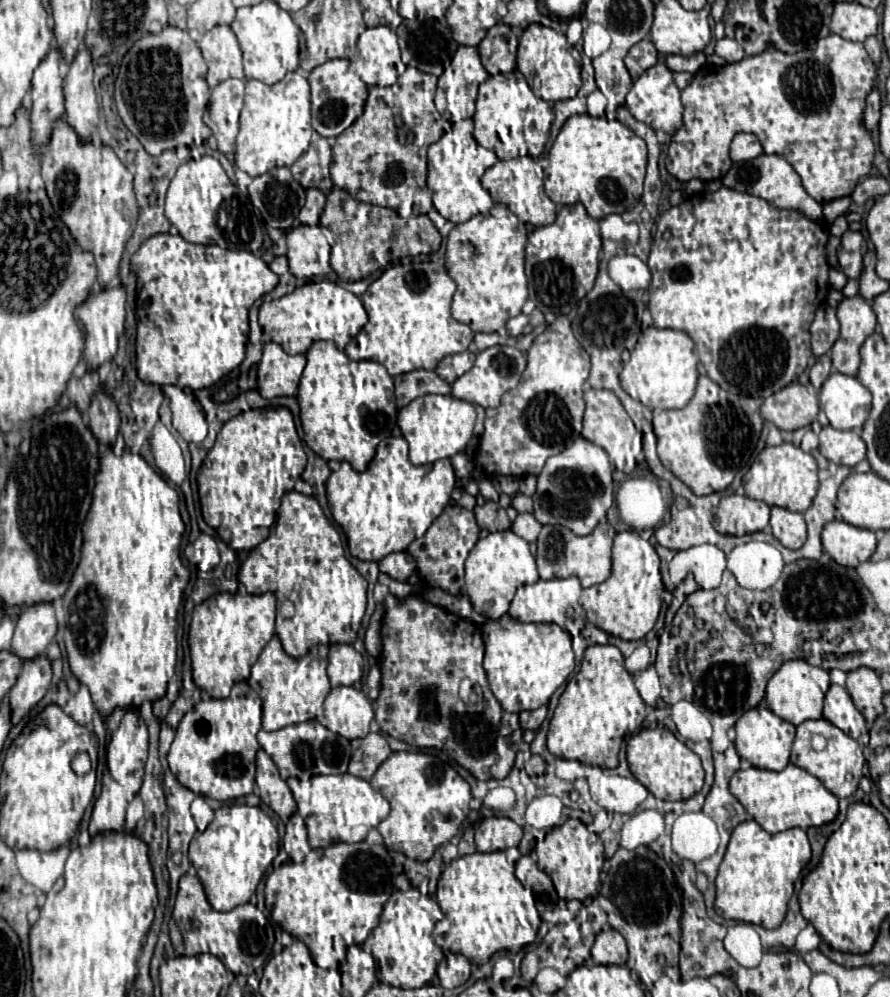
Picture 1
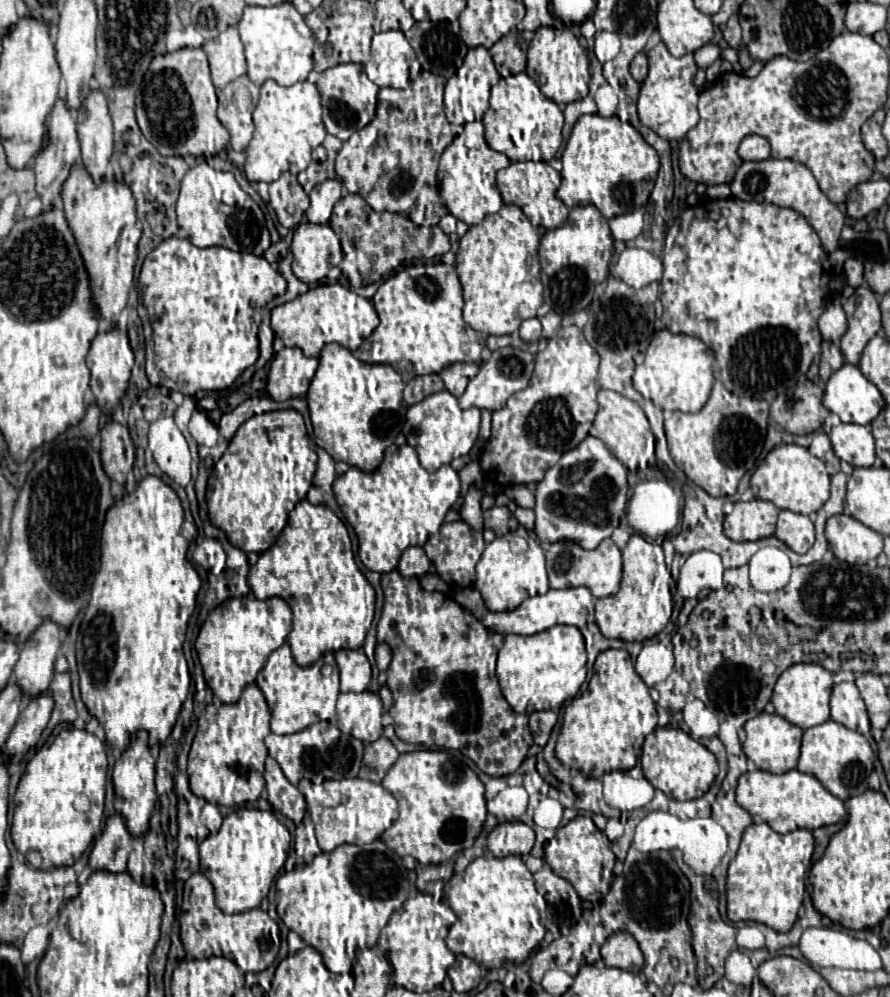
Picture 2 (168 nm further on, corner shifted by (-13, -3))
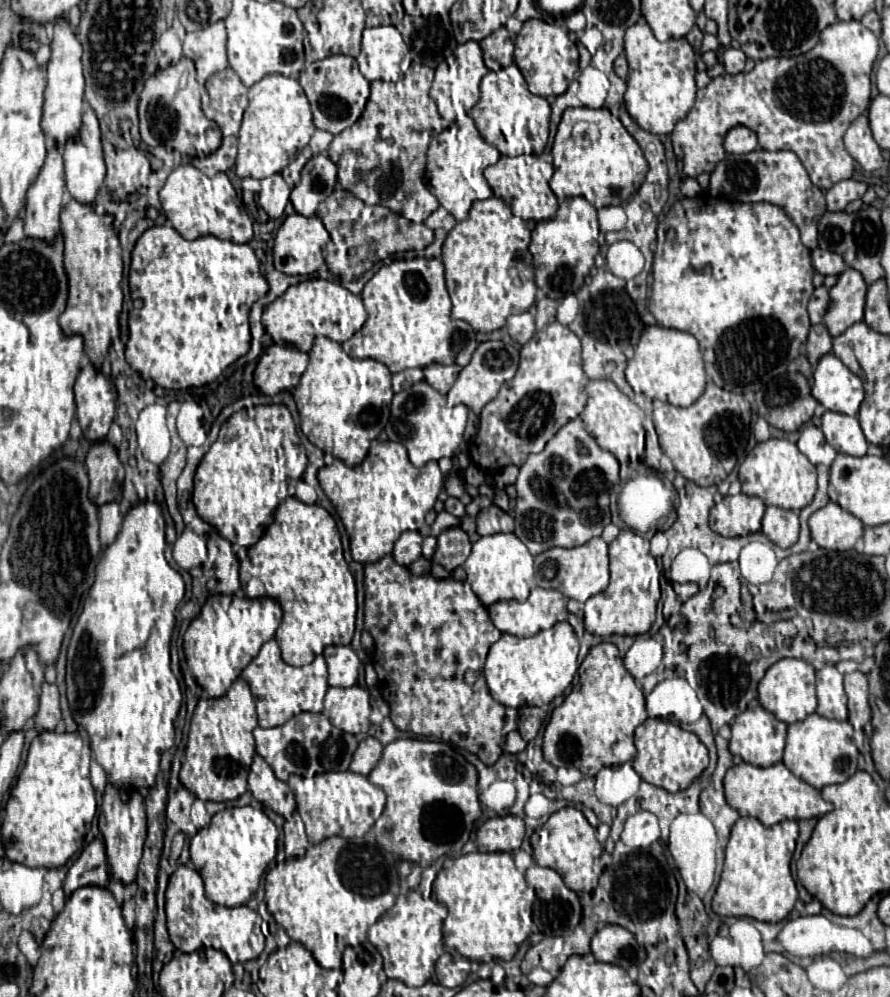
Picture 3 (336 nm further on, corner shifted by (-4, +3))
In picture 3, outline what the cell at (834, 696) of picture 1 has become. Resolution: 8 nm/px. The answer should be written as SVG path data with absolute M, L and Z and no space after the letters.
M824 665L816 673L816 693L818 693L818 715L828 719L846 721L848 719L848 697L844 691L842 675L834 665Z

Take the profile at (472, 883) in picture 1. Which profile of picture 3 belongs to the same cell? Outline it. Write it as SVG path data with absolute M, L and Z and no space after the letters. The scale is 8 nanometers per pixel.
M508 852L462 855L450 869L442 869L434 879L434 893L448 907L444 921L445 950L468 957L470 961L510 961L533 926L532 907L537 899L534 889L524 881Z

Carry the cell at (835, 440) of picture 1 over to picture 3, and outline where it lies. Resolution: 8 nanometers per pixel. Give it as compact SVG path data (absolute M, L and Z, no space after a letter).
M826 411L822 415L822 431L824 431L826 441L838 453L846 453L846 455L852 455L852 457L866 455L868 443L864 439L858 417Z

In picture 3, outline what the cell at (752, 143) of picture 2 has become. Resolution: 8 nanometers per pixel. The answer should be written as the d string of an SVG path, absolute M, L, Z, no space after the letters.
M734 127L724 139L724 149L726 153L750 153L758 149L756 133L748 127Z

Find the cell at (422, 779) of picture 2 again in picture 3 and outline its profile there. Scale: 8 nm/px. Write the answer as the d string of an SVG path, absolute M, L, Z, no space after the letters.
M398 739L384 747L384 755L372 769L368 779L382 787L388 803L384 813L374 823L376 841L390 853L398 853L402 859L418 863L422 867L432 865L446 853L458 853L470 837L476 819L482 815L478 801L478 773L462 757L462 753L450 743L442 741L420 741L420 739Z

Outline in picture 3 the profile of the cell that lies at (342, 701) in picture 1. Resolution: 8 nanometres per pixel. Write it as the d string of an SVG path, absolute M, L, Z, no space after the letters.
M358 685L348 689L330 687L322 713L332 721L332 725L346 733L366 733L370 729L370 693Z

